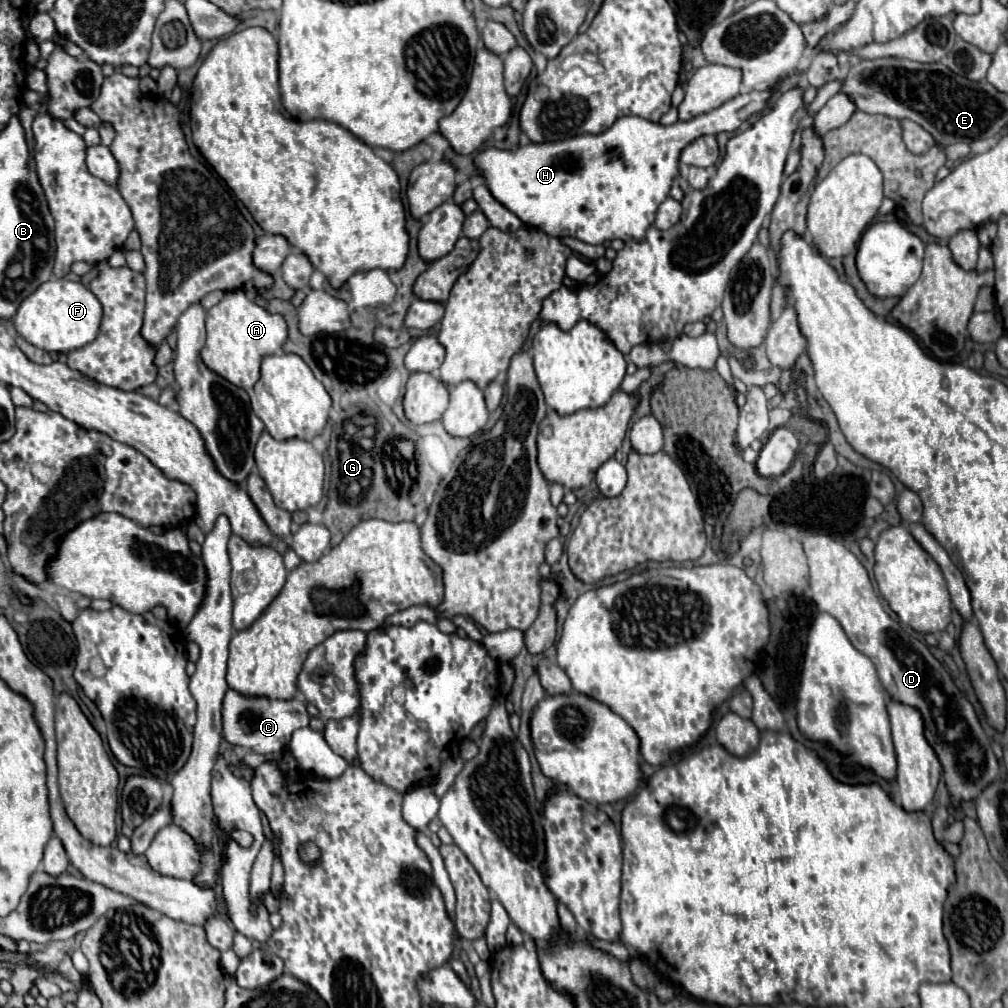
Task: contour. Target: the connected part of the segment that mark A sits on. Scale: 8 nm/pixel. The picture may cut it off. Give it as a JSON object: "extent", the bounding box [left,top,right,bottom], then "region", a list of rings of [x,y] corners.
{"extent":[203,289,287,389],"region":[[[241,289],[227,291],[225,297],[207,311],[207,341],[203,345],[203,363],[241,389],[251,389],[259,379],[263,355],[281,353],[287,341],[287,323],[283,315],[269,313],[255,301],[247,299]]]}

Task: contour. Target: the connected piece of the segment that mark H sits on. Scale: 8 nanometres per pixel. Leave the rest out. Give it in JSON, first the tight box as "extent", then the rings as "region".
{"extent":[475,89,769,245],"region":[[[769,89],[741,93],[709,113],[703,113],[691,121],[677,121],[669,127],[661,123],[651,123],[641,117],[621,117],[599,135],[577,135],[557,143],[541,145],[529,143],[511,151],[491,147],[475,157],[475,165],[481,169],[491,195],[529,227],[537,227],[557,237],[575,237],[591,245],[599,245],[613,239],[641,241],[647,227],[655,221],[655,211],[659,203],[669,195],[671,183],[679,175],[677,165],[681,149],[701,135],[735,131],[745,119],[765,107],[767,97]]]}

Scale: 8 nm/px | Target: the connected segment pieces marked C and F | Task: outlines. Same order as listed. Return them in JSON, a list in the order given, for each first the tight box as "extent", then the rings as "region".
[{"extent":[223,689,309,755],"region":[[[227,689],[223,699],[223,737],[235,747],[245,747],[261,755],[279,755],[291,741],[293,731],[309,725],[309,713],[299,699],[249,697],[235,689]]]},{"extent":[13,279,101,353],"region":[[[49,279],[21,301],[13,317],[17,333],[49,353],[69,353],[91,343],[101,323],[101,303],[83,285],[69,279]]]}]

